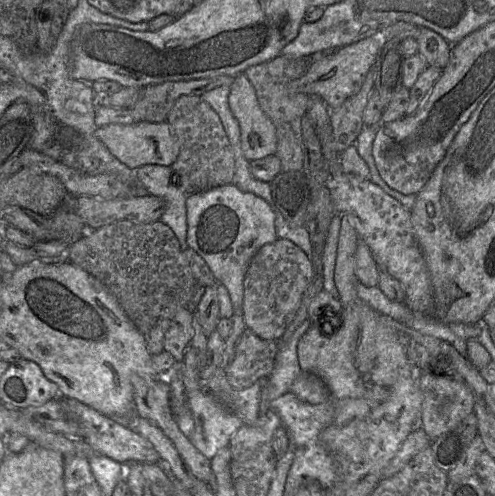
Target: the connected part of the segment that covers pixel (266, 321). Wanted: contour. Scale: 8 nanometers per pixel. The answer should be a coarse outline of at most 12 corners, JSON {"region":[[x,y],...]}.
{"region":[[292,241],[258,249],[243,279],[246,328],[278,341],[313,278]]}

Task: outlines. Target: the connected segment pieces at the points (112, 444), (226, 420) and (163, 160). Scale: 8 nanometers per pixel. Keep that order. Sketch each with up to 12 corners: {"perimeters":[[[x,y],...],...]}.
{"perimeters":[[[62,398],[96,455],[121,464],[157,464],[135,430],[75,399]],[[203,388],[187,393],[189,440],[208,459],[243,425]],[[166,121],[107,124],[95,136],[134,171],[179,154]]]}

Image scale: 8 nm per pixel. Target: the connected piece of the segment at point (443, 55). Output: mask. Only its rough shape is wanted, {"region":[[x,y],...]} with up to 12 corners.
{"region":[[420,28],[418,54],[427,65],[443,70],[451,45],[438,33]]}

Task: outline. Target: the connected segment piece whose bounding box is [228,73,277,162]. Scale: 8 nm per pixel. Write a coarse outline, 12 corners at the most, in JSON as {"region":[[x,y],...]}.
{"region":[[243,73],[228,104],[250,162],[275,155],[275,126]]}

